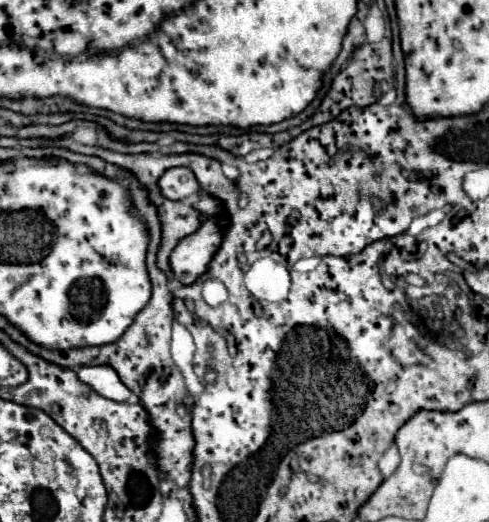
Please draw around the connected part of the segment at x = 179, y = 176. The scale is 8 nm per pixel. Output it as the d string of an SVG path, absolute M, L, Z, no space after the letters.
M173 167L165 171L157 181L161 195L167 199L178 201L191 197L199 192L199 183L191 169Z

